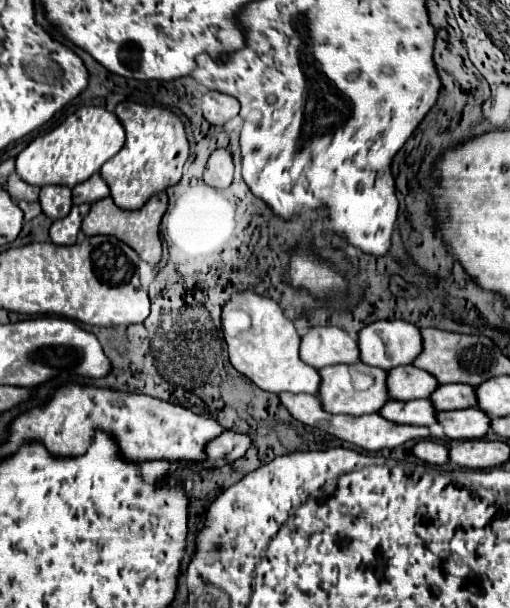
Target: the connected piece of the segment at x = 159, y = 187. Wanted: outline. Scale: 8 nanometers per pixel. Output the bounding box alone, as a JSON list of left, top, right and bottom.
[100,101,188,209]

